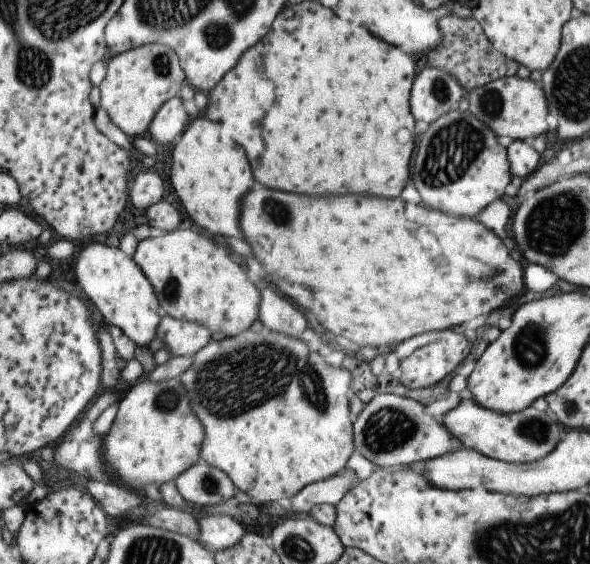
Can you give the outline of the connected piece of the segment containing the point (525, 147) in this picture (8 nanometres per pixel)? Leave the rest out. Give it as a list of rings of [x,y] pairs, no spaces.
[[[513,140],[508,146],[512,173],[520,178],[528,178],[546,159],[535,149],[531,141]]]

